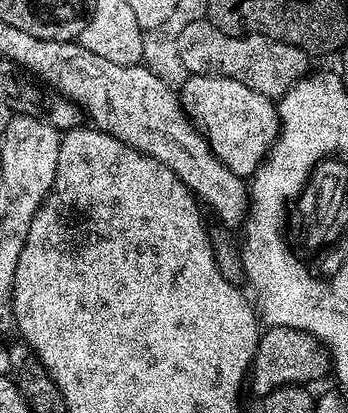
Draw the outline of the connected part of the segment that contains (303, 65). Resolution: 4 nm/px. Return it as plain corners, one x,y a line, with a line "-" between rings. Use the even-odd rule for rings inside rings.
206,19
189,23
181,31
178,50
181,51
182,63
191,75
214,73
217,77
237,79
237,83
245,83
245,87
261,91
261,95
272,99
282,97
289,87
309,73
309,55
304,49
256,33
245,37
229,37

